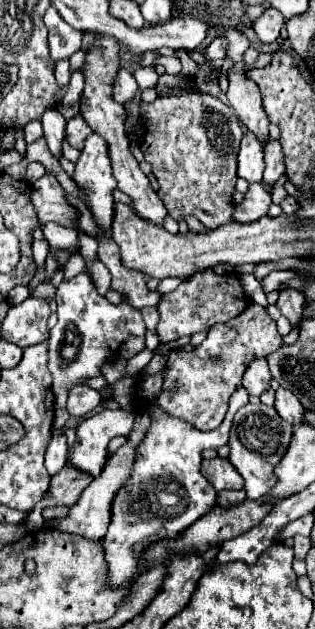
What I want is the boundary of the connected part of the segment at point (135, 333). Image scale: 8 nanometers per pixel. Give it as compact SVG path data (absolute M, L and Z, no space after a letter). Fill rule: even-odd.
M87 271L75 275L73 279L63 279L63 283L57 287L55 299L57 299L57 305L59 305L59 309L57 309L59 321L51 329L51 335L49 335L49 341L47 341L49 343L49 363L47 363L47 367L49 367L51 377L53 377L53 395L55 410L57 410L65 408L71 387L85 383L87 379L103 375L101 373L103 365L119 351L119 347L129 337L145 337L147 327L143 323L141 311L137 307L133 307L127 297L119 305L113 305L103 295L99 295L97 287L93 285ZM69 331L75 331L79 335L81 343L79 343L77 359L71 365L65 365L59 357L59 351L65 345L65 333L69 333Z

